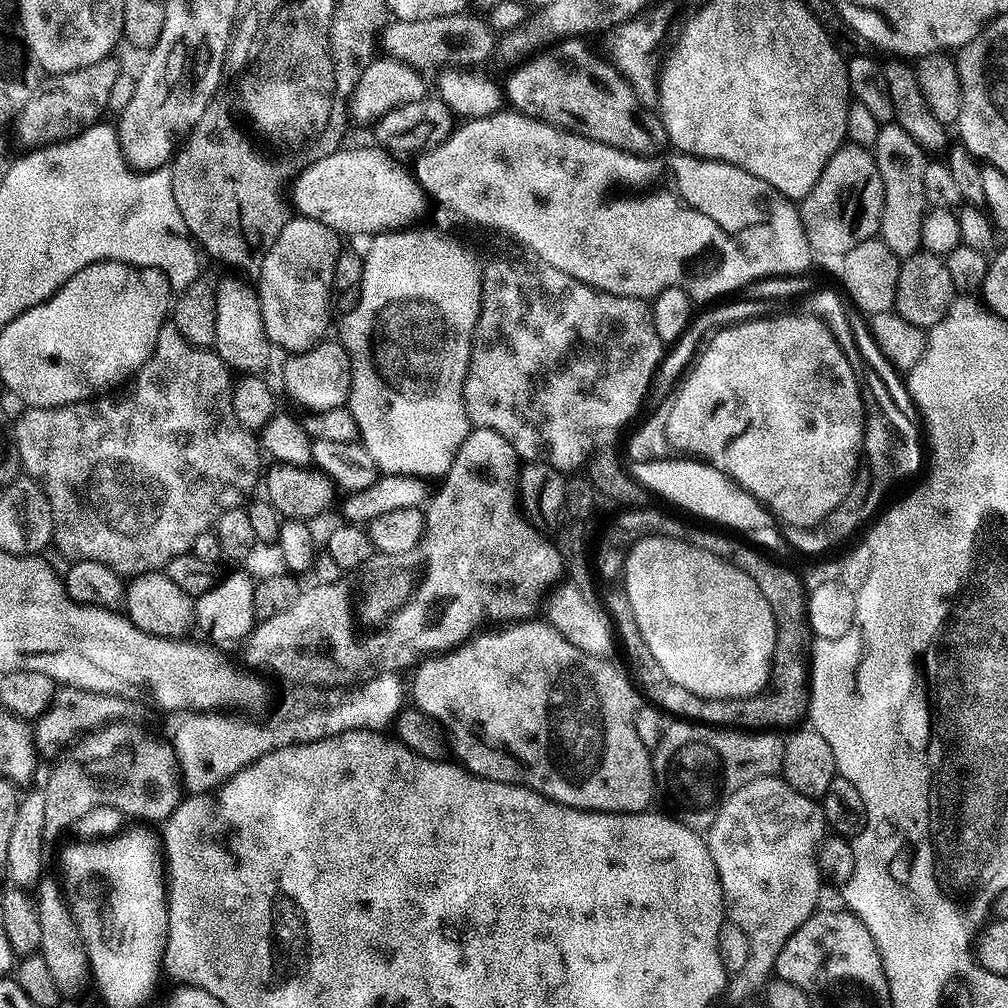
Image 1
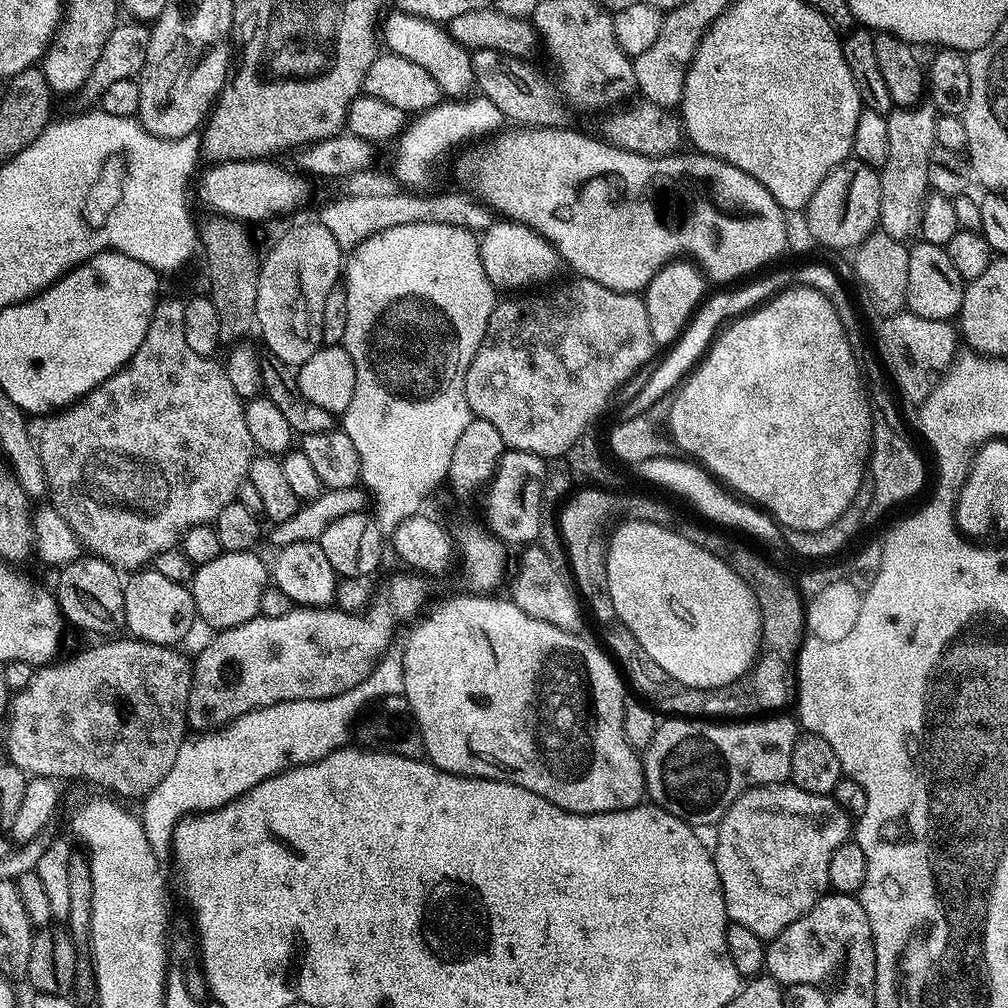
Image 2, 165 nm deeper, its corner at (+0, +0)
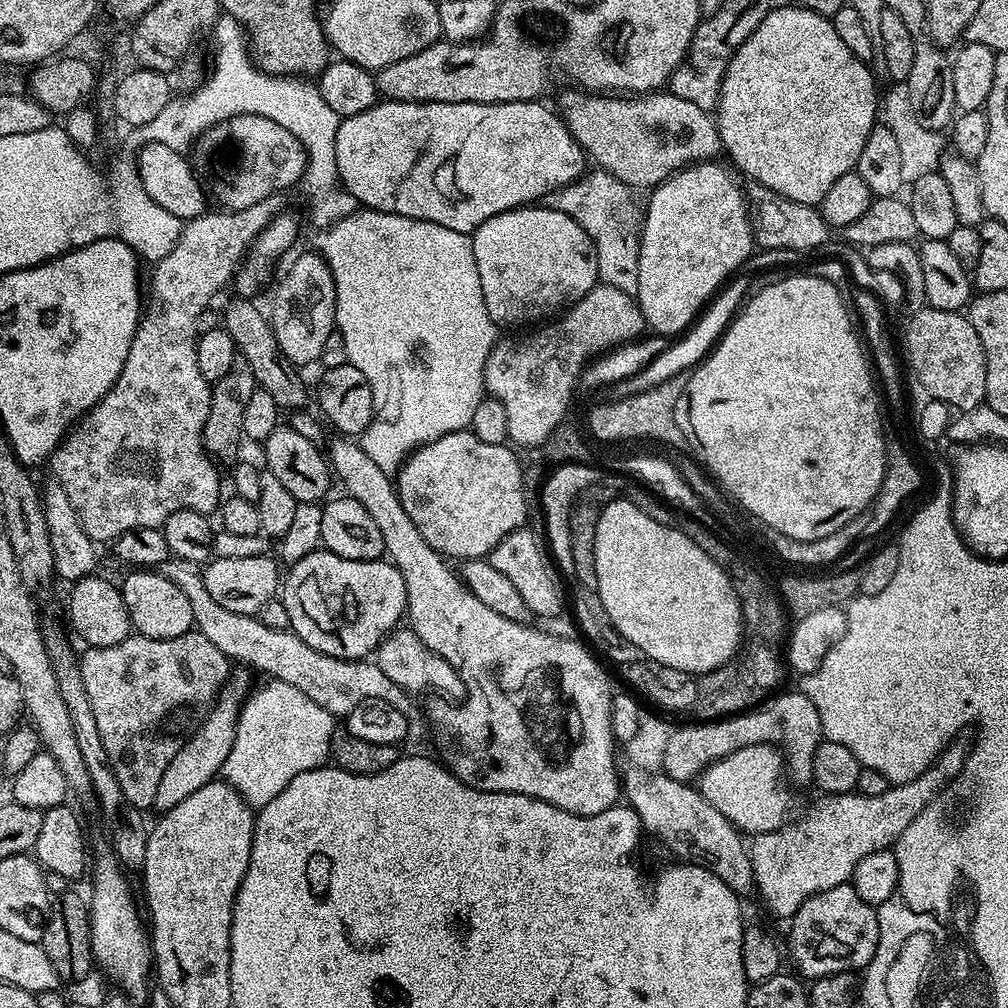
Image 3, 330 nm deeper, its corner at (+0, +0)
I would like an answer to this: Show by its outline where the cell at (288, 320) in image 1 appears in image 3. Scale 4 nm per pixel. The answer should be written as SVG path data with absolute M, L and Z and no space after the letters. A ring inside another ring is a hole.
M312 250L302 251L298 262L283 270L276 293L271 293L274 302L272 329L278 338L278 346L284 359L293 366L315 365L322 354L326 338L336 326L336 291L330 266L324 257Z

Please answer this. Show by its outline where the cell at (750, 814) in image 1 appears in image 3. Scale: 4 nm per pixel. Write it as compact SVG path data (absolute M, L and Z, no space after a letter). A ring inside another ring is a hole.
M953 742L939 753L936 763L925 770L918 778L905 784L894 784L888 787L886 794L864 796L861 792L847 792L841 796L821 795L817 804L812 804L804 812L801 820L793 819L786 822L778 830L762 832L751 841L750 855L752 857L752 870L756 879L755 891L760 892L764 904L776 916L790 918L800 909L802 902L814 898L814 894L822 894L822 890L834 890L834 886L849 883L852 879L854 866L866 858L866 854L883 852L891 849L902 830L918 818L918 814L937 799L943 784L957 779L964 771L964 762L967 760L969 749L963 748L960 742Z

